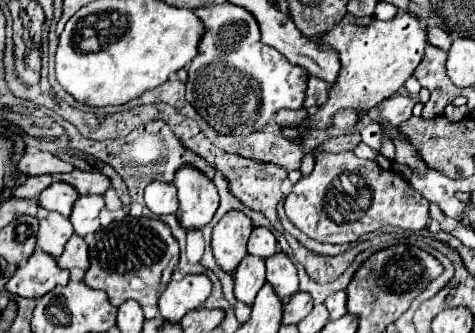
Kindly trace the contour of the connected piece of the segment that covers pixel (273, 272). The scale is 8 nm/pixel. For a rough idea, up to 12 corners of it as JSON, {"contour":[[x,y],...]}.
{"contour":[[285,253],[267,261],[267,281],[287,301],[299,291],[297,267]]}

